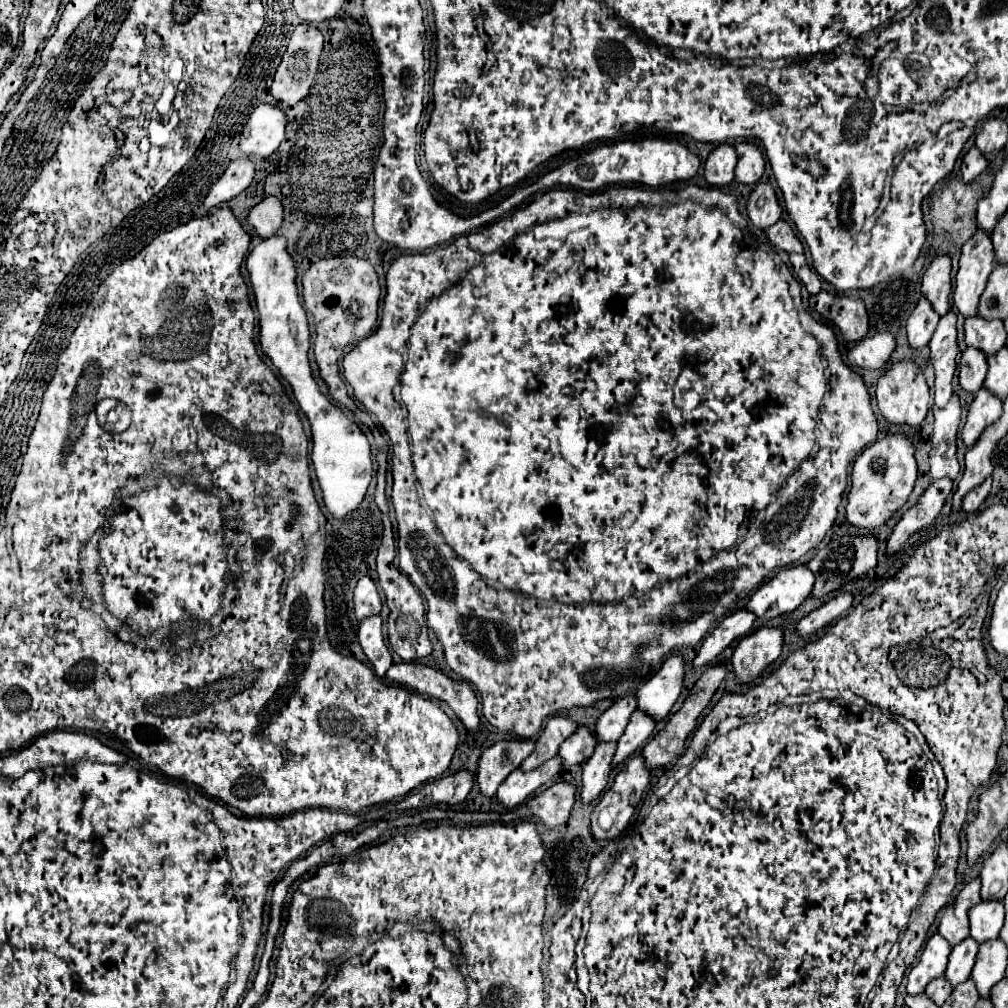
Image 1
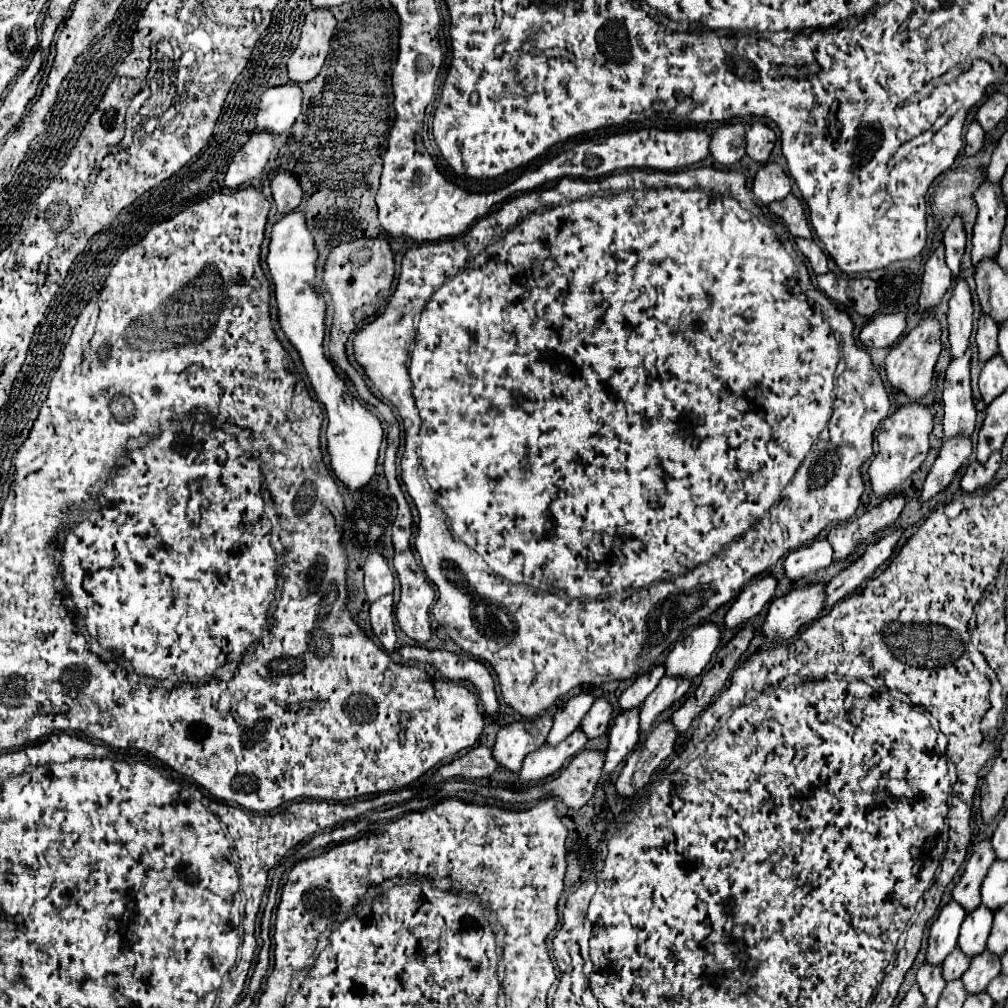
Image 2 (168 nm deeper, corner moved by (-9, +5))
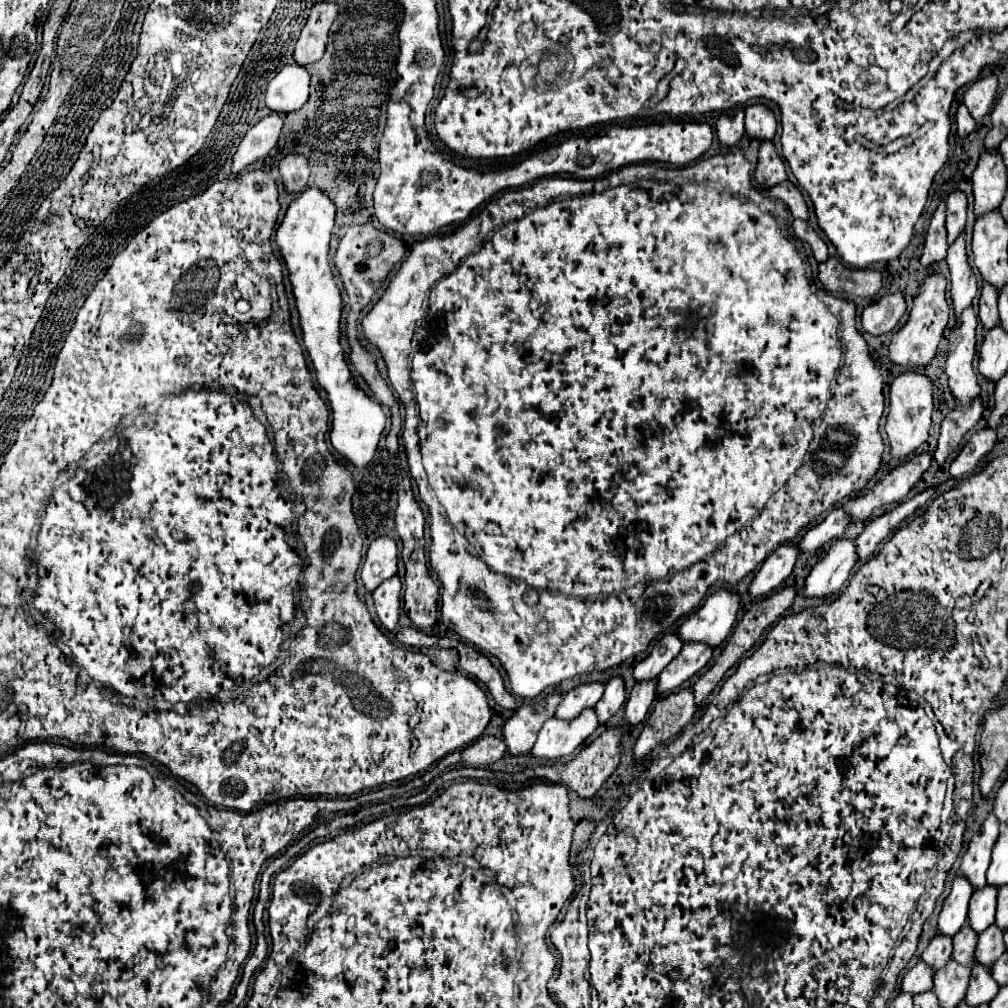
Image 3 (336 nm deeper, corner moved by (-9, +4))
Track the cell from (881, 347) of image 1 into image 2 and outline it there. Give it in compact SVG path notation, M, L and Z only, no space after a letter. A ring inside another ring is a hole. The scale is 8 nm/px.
M902 313L876 315L860 331L860 343L868 349L888 349L892 347L906 329L906 317Z

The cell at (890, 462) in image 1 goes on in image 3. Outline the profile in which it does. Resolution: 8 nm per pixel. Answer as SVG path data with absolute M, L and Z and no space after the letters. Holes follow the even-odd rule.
M904 372L890 386L890 412L886 420L886 434L890 440L894 458L908 458L928 440L930 416L934 408L932 380L920 372Z

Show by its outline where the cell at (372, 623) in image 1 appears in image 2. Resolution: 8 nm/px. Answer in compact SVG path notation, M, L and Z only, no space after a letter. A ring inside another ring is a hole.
M392 595L380 597L370 605L370 625L382 647L392 653L396 649L396 629L392 617Z

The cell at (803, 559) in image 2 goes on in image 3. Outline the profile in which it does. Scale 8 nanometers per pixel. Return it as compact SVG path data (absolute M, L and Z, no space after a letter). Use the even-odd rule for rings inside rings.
M834 508L832 512L828 512L828 516L822 522L812 526L804 534L804 538L800 540L800 550L802 552L816 552L828 540L840 538L844 534L846 526L848 526L848 512L844 508Z

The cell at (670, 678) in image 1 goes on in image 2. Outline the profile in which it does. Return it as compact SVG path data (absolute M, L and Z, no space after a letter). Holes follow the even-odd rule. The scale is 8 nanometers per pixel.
M706 623L692 629L690 635L680 639L670 651L664 663L666 675L694 681L708 665L710 655L718 647L720 639L722 639L722 633L714 623Z

